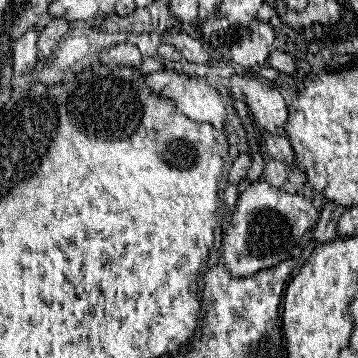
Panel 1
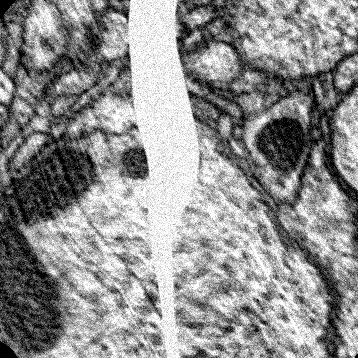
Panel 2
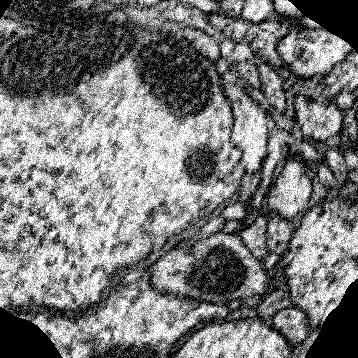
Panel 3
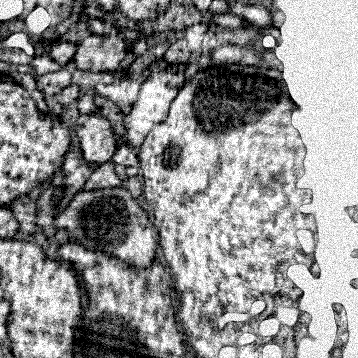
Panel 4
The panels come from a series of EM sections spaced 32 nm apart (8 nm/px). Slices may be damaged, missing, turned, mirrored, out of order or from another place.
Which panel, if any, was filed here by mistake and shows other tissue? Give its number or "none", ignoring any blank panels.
none

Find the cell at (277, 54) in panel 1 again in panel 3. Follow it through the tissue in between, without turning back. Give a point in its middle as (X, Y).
(334, 159)

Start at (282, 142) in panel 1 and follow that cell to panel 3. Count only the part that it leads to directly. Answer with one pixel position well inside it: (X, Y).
(280, 231)

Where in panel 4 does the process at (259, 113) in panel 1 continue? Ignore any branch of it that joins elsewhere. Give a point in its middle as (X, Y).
(96, 135)

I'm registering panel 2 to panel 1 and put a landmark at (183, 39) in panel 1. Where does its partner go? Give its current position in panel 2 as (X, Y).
(61, 83)

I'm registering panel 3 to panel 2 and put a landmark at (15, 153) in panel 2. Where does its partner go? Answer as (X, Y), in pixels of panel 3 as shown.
(199, 31)

